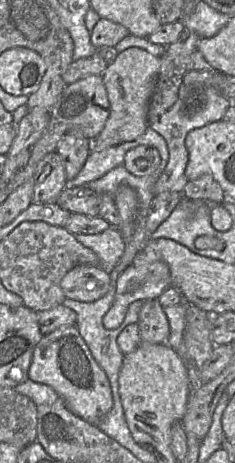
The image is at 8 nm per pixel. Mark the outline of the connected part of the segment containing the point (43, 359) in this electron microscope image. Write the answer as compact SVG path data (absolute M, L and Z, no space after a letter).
M76 325L60 327L43 335L33 352L28 377L52 387L73 414L90 424L97 425L113 407L109 379L93 358Z

